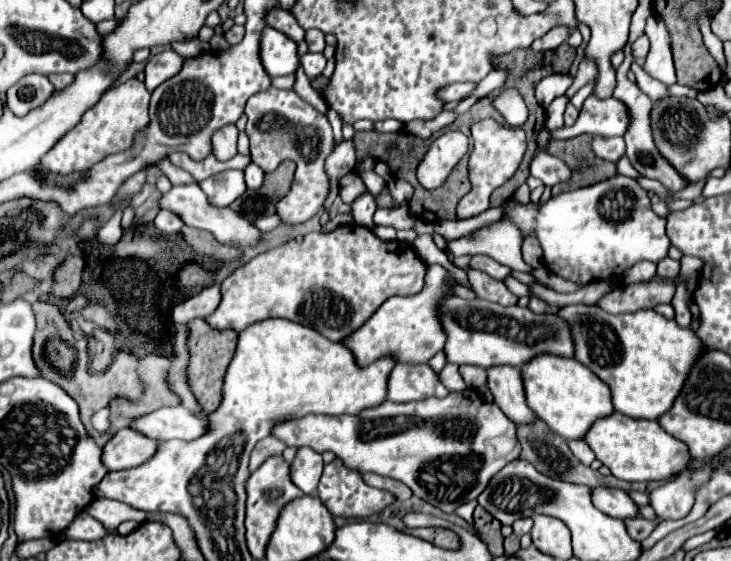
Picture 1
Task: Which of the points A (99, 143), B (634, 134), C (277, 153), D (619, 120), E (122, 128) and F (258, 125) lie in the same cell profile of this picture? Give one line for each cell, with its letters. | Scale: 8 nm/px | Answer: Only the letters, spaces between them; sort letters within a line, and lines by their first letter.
A E
B
C F
D

